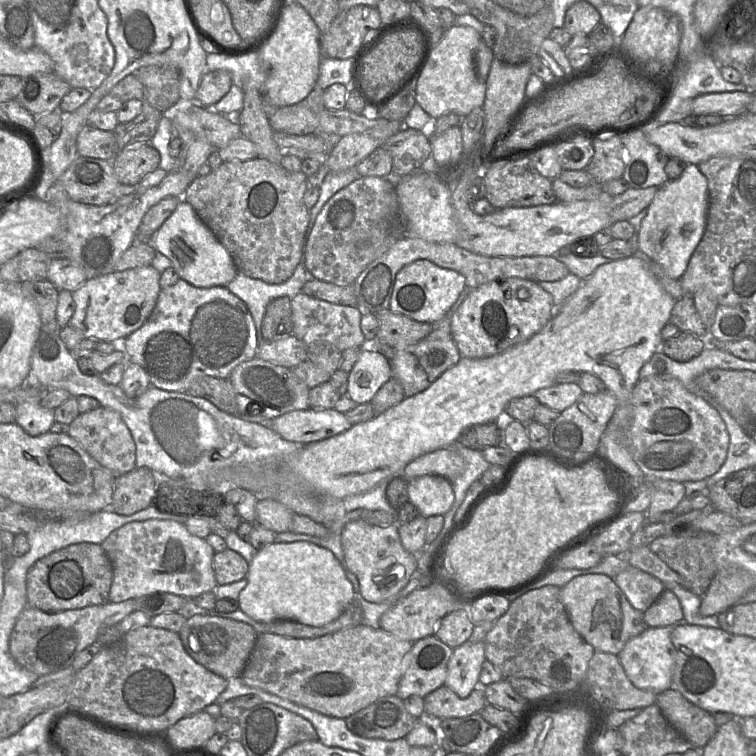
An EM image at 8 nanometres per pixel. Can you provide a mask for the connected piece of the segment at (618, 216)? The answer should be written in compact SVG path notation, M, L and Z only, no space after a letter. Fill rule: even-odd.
M659 187L629 188L624 193L613 197L611 200L612 223L628 220L647 208L658 189Z

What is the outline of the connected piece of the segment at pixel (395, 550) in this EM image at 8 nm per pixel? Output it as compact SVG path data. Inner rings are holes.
M360 519L347 523L340 536L346 565L356 575L360 593L369 602L382 603L396 595L408 584L417 569L417 554L408 552L403 547L398 525L377 526Z

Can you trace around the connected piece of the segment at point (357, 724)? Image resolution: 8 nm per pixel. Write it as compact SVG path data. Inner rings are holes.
M397 695L382 697L345 718L355 735L384 740L405 738L419 720L406 710L404 700Z

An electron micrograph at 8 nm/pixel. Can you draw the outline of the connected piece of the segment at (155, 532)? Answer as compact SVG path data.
M160 519L129 522L112 531L101 546L113 567L109 602L155 592L194 598L218 585L213 568L214 549L205 538L192 535L183 523Z

